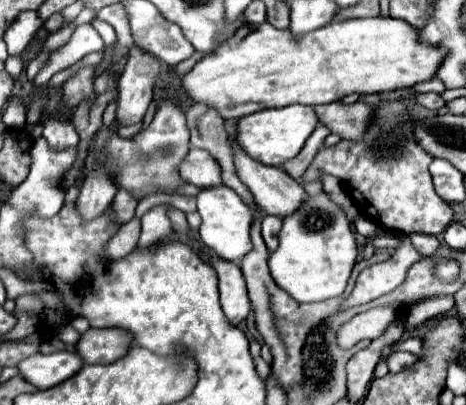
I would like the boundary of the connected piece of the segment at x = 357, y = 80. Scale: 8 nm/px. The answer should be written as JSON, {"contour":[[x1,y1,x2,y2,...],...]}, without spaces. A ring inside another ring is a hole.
{"contour":[[351,18,333,20,323,30,303,34,303,38,291,38,289,30,275,30,269,22,243,26,229,42,217,48,211,56,203,56,183,78,181,90,189,102,203,102,219,112,225,120,237,120,263,108,283,108,289,104,331,104,349,94,375,94,409,88,417,82,435,76,441,60,445,58,443,48,425,46,417,40,415,28,395,18]]}

